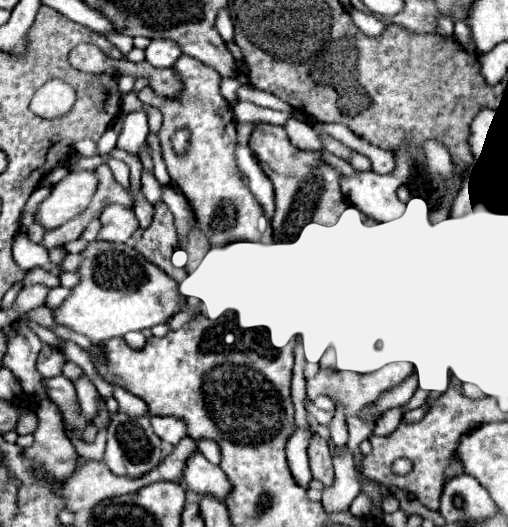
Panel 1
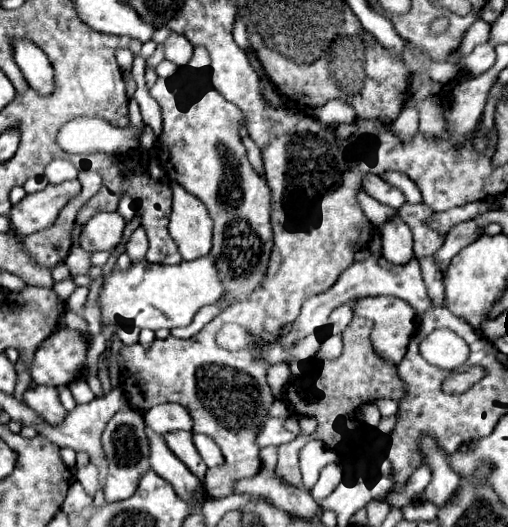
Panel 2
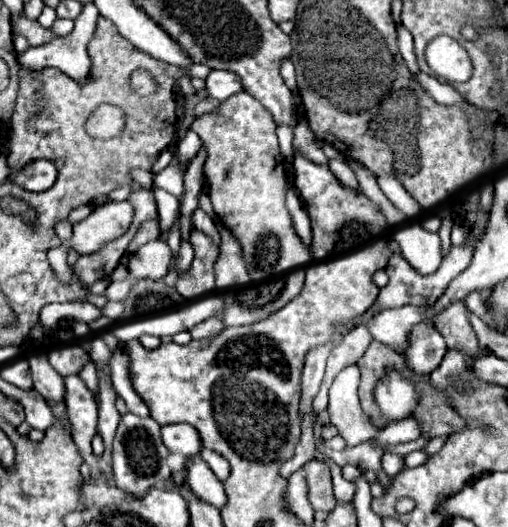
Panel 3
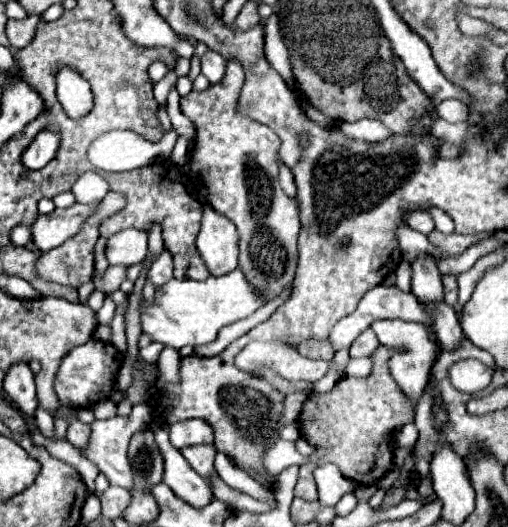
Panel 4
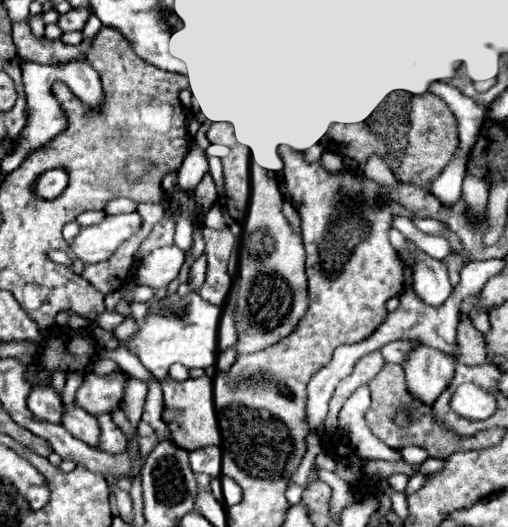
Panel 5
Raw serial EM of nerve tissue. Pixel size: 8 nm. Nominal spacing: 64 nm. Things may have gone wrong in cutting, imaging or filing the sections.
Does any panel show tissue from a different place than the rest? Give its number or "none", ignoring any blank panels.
none

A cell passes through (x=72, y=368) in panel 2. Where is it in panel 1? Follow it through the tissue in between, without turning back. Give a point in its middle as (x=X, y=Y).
(x=50, y=365)

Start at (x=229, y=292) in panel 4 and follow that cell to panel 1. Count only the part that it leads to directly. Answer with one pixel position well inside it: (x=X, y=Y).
(x=121, y=293)

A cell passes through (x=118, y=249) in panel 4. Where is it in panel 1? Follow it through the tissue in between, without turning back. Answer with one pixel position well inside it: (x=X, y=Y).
(x=118, y=225)

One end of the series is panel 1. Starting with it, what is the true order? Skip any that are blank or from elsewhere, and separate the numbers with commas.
1, 3, 5, 2, 4

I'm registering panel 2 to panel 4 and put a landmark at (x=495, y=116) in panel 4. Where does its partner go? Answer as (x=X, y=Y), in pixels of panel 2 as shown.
(x=463, y=88)

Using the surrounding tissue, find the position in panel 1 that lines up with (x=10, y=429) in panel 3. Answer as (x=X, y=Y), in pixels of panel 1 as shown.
(x=2, y=437)

